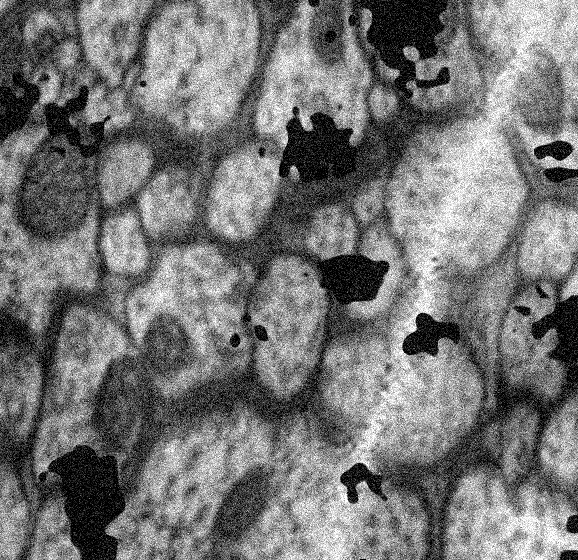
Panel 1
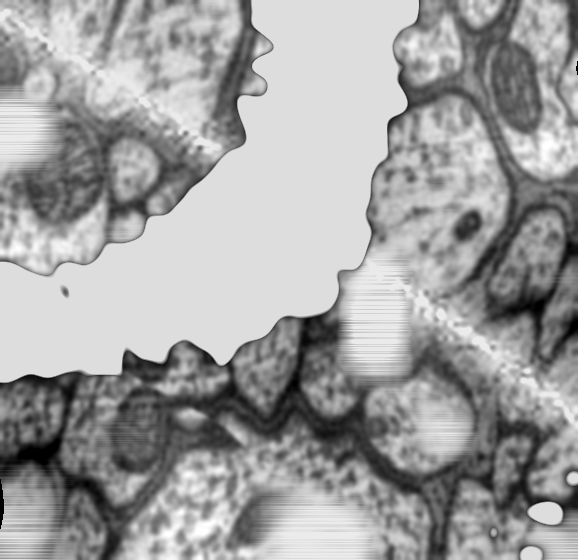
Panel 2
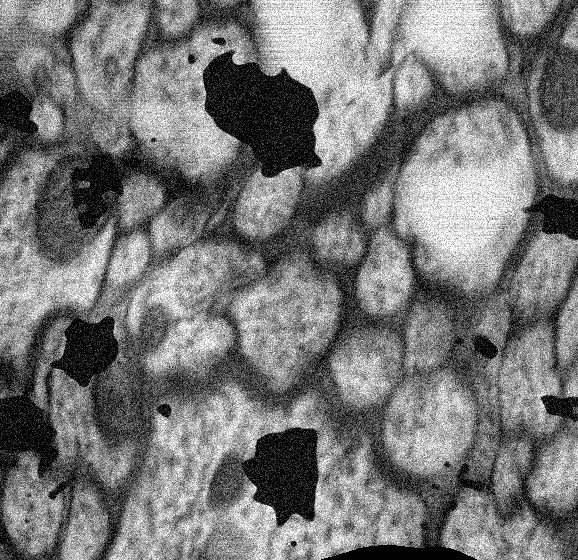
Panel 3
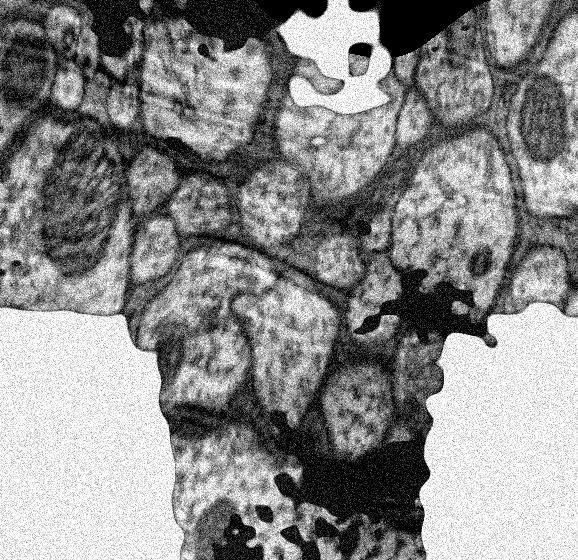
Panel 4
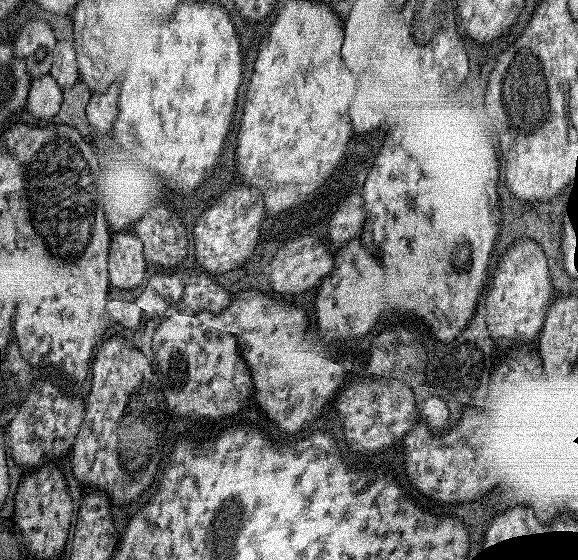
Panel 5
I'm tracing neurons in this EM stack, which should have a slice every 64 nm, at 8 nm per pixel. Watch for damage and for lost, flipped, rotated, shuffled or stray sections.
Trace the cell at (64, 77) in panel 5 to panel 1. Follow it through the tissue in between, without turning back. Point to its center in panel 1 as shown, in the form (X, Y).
(68, 53)

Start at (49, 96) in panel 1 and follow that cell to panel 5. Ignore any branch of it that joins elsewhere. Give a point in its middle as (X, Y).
(45, 99)

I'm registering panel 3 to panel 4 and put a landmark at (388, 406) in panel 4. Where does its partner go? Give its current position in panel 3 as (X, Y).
(396, 376)

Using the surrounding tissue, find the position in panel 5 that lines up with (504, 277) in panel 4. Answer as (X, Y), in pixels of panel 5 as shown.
(484, 270)

